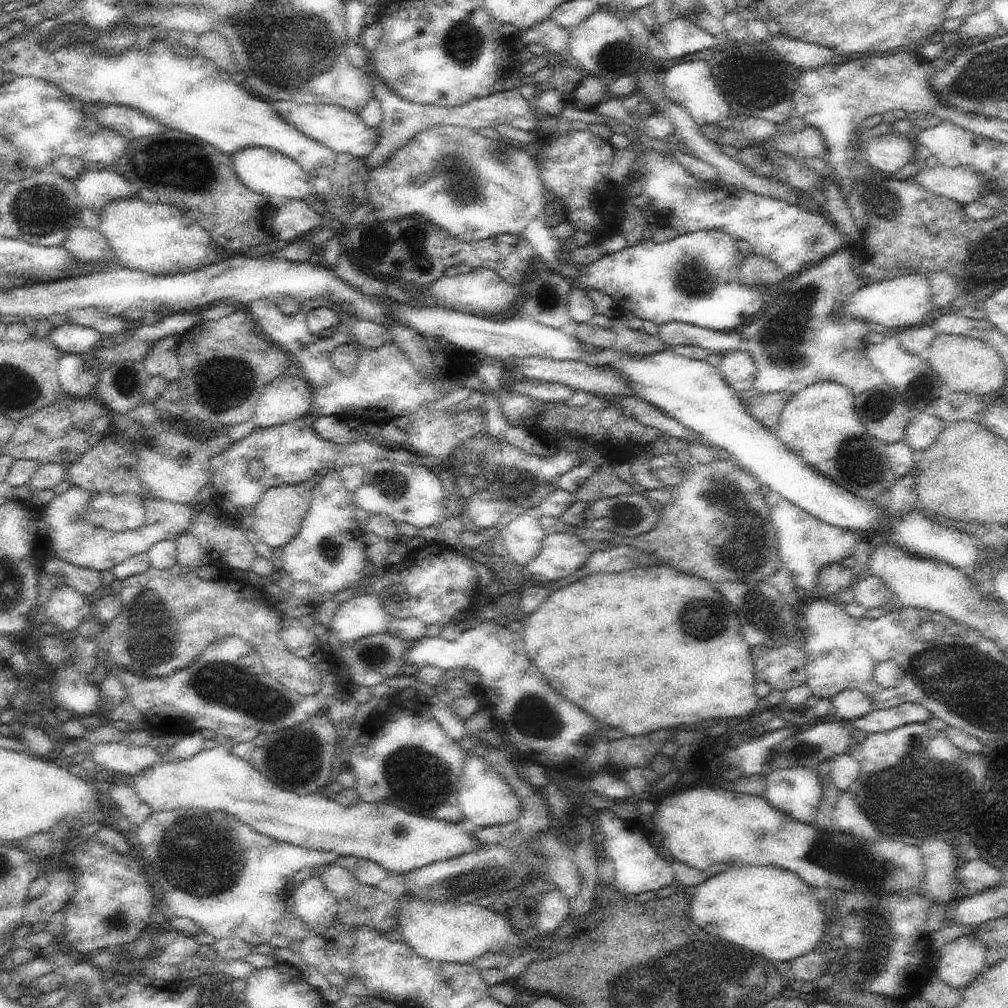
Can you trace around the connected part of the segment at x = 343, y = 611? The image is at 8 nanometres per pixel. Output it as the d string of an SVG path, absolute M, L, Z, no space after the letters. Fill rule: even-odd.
M367 590L340 604L329 631L333 631L340 642L352 646L363 638L386 633L389 620L382 600Z

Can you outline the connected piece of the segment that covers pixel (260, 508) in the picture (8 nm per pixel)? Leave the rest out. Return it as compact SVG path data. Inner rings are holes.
M308 483L269 488L252 512L254 520L251 529L254 539L264 542L272 548L282 548L294 540L303 527L305 516L311 509L312 495L312 486Z

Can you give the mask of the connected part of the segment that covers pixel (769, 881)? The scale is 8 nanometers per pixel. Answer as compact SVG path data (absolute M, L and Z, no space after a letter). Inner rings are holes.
M731 865L701 882L691 898L690 918L706 932L774 962L791 962L830 936L824 906L797 874L772 865Z

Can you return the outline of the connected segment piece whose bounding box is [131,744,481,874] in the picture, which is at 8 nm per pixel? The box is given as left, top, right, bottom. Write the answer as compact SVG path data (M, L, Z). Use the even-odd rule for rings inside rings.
M229 745L204 749L183 761L158 761L152 768L131 779L138 796L153 808L154 813L180 807L204 808L210 812L226 810L257 833L305 849L368 859L390 873L407 874L481 847L470 832L468 823L431 819L380 801L369 803L361 800L358 804L345 807L321 793L299 795L283 789L258 772L251 762L234 754Z

